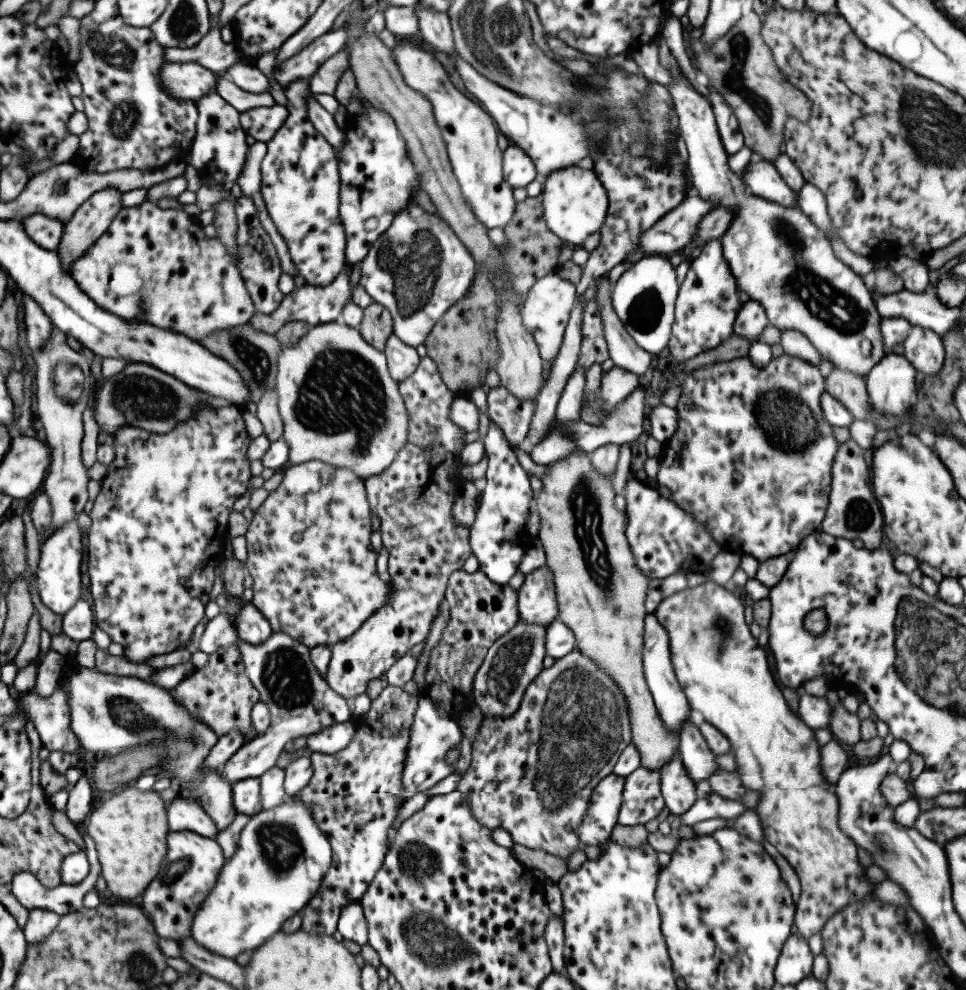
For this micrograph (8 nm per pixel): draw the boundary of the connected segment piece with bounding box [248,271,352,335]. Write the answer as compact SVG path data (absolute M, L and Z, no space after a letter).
M342 271L327 286L320 287L304 284L295 292L284 295L280 307L276 308L272 314L255 313L248 323L258 331L274 335L284 323L294 320L303 320L312 326L340 320L344 306L350 302L352 302L352 295L349 274Z

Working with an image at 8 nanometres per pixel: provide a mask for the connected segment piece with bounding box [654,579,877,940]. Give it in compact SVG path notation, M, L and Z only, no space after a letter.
M710 579L664 597L654 614L668 633L673 670L690 707L701 712L704 721L712 724L729 740L742 787L760 793L755 812L760 817L765 840L788 860L800 880L801 893L795 904L795 922L800 936L807 940L822 932L831 916L841 908L851 902L874 899L877 884L867 877L866 868L858 861L859 846L856 841L840 828L838 796L826 778L822 778L821 746L814 737L814 729L808 728L788 708L783 690L770 672L766 650L750 633L744 609L737 594Z

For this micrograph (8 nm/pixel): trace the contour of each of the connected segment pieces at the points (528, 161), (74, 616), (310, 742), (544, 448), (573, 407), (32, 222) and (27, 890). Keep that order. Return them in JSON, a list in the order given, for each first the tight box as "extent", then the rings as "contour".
[{"extent":[502,144,538,188],"contour":[[[514,144],[503,151],[502,169],[506,183],[512,188],[526,188],[538,178],[532,159]]]},{"extent":[63,598,95,643],"contour":[[[80,598],[63,617],[63,633],[80,643],[92,637],[95,623],[92,604]]]},{"extent":[306,720,353,754],"contour":[[[352,720],[328,726],[328,728],[320,730],[320,732],[307,736],[306,751],[308,753],[334,754],[348,746],[353,733]]]},{"extent":[529,427,578,464],"contour":[[[556,427],[547,437],[536,447],[531,448],[529,456],[536,464],[550,464],[561,458],[566,458],[571,452],[578,449],[576,442],[572,440],[564,431]]]},{"extent":[555,366,585,424],"contour":[[[579,366],[571,374],[564,390],[560,395],[555,418],[555,424],[565,424],[567,420],[580,419],[581,402],[583,402],[583,393],[585,388],[585,370]]]},{"extent":[22,213,64,251],"contour":[[[36,213],[22,219],[24,232],[40,248],[57,251],[63,236],[64,223],[60,219]]]},{"extent":[11,820,102,916],"contour":[[[82,820],[75,825],[84,839],[85,853],[89,862],[89,873],[87,874],[87,877],[75,886],[58,885],[54,888],[46,888],[31,872],[17,872],[11,882],[11,891],[16,897],[16,900],[28,910],[34,908],[46,909],[50,912],[56,912],[56,914],[59,914],[60,916],[64,916],[65,914],[70,914],[71,912],[80,910],[83,907],[84,895],[88,891],[96,890],[96,880],[98,880],[98,876],[101,876],[102,872],[102,865],[98,858],[98,851],[96,850],[93,838],[87,833],[86,820]]]}]

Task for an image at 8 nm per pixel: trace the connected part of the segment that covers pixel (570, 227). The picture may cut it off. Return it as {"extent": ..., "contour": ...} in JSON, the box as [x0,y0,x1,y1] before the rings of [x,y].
{"extent":[543,164,608,246],"contour":[[[588,164],[552,172],[543,179],[543,217],[547,228],[566,245],[582,246],[588,236],[598,233],[608,211],[608,196],[604,186]]]}

